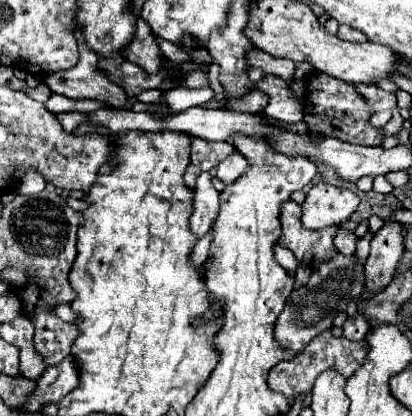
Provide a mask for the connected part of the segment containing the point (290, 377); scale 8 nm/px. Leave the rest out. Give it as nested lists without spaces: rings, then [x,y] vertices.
[[[323,331],[321,335],[317,335],[307,347],[305,351],[297,353],[295,359],[291,361],[281,361],[277,363],[271,371],[269,371],[269,389],[283,393],[291,399],[295,399],[297,395],[307,395],[317,379],[319,373],[323,373],[325,369],[337,369],[343,377],[351,377],[357,367],[365,361],[367,355],[367,343],[365,341],[349,341],[345,337],[333,337],[331,331]]]

